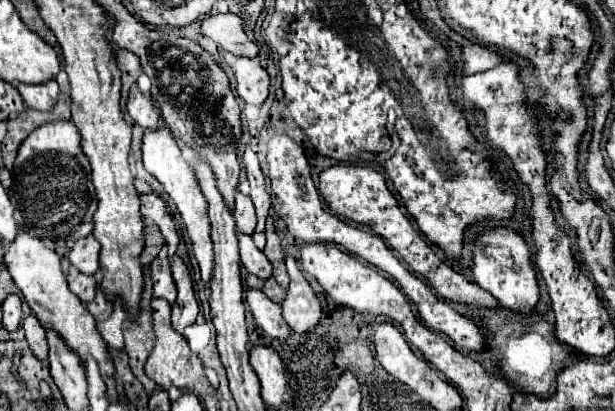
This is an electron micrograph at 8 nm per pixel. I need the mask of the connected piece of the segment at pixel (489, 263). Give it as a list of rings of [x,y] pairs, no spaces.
[[[483,229],[483,239],[475,243],[475,265],[473,265],[473,281],[489,291],[493,297],[499,299],[499,303],[515,313],[531,315],[535,305],[539,303],[539,285],[537,285],[537,273],[533,265],[533,251],[525,243],[521,235],[517,235],[513,229]]]

